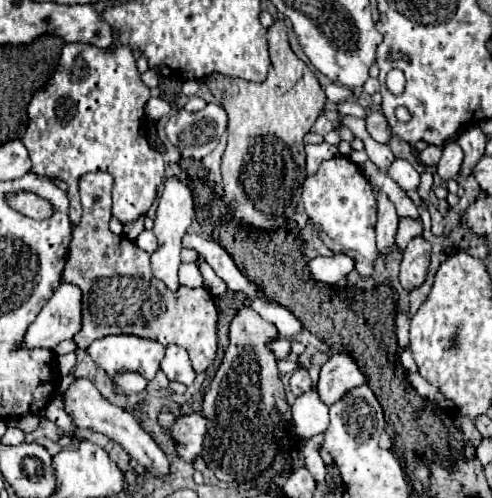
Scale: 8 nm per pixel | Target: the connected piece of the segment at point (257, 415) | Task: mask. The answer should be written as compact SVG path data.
M240 308L230 324L230 344L224 352L224 360L204 394L202 416L206 416L206 440L202 448L202 460L214 472L220 482L250 482L268 470L278 452L278 436L274 436L272 410L286 420L286 428L294 432L290 420L290 406L284 396L284 384L278 374L278 362L270 350L270 342L278 338L278 330L272 322L264 320L254 308Z

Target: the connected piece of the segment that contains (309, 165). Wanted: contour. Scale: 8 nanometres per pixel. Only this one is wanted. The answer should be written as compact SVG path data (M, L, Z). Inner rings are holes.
M322 142L322 144L306 144L306 172L308 174L314 174L320 166L320 162L324 160L330 160L334 156L340 156L338 148L328 144L328 142Z

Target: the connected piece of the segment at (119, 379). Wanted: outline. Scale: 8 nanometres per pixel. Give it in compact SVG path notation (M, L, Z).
M128 372L128 374L122 374L122 376L114 376L114 386L116 390L124 392L124 394L138 394L138 392L144 392L146 386L148 386L148 380L140 374L134 374L134 372Z

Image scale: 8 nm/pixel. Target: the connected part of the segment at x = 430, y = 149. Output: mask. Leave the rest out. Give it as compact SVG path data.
M429 144L426 149L420 152L420 157L427 166L436 166L441 155L442 150L433 144Z

